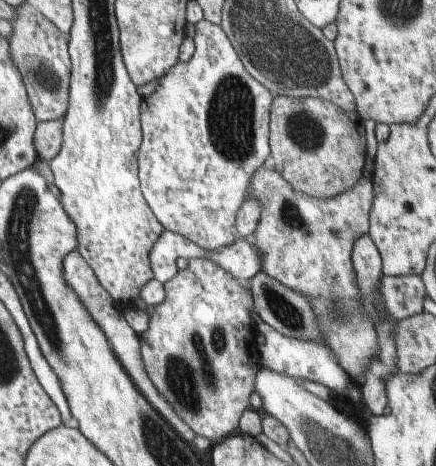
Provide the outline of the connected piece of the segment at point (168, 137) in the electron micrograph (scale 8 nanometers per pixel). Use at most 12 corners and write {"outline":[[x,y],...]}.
{"outline":[[194,25],[139,105],[137,176],[164,230],[232,245],[273,97]]}

